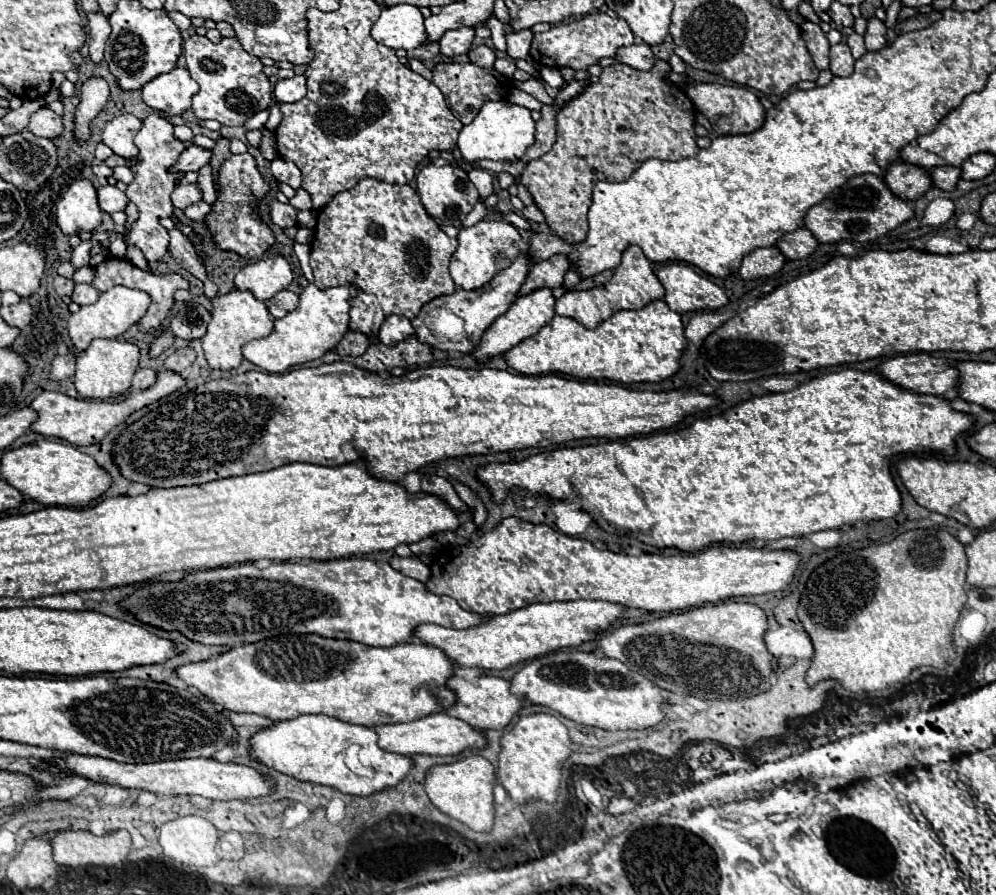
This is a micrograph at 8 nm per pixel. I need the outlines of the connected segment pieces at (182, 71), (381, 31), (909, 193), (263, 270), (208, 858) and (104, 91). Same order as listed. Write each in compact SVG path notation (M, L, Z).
M174 68L168 74L160 74L142 88L142 100L158 112L180 116L190 108L192 96L198 92L198 84L190 78L186 68Z
M412 4L384 8L378 22L372 26L370 34L374 36L374 40L394 50L412 50L428 40L424 16L420 8Z
M902 160L894 162L888 168L884 180L886 180L888 188L896 196L902 196L904 200L916 200L932 186L932 178L926 168L914 166L914 164L902 162Z
M270 254L254 264L244 266L236 274L234 284L238 290L252 290L260 300L270 300L280 290L288 288L292 278L294 274L288 260L280 254Z
M182 816L166 822L160 830L160 846L172 860L212 866L220 858L216 854L218 830L202 816Z
M92 76L82 84L80 102L74 112L74 142L86 142L92 136L90 124L106 108L110 98L110 86L100 76Z

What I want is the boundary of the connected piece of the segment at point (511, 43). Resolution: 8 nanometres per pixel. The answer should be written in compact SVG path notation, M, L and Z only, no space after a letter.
M504 26L504 34L506 34L506 42L508 42L508 56L518 60L518 58L528 58L528 52L530 52L530 44L532 44L532 38L534 38L534 32L532 30L520 30L520 32L514 32L512 26Z

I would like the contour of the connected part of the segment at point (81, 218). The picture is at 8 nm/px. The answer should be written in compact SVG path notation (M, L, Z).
M76 180L56 202L56 224L64 234L92 232L102 222L96 188L90 180Z

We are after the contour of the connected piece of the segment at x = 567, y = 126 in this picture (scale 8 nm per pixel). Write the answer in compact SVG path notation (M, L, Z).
M656 60L654 68L648 72L634 70L626 64L612 64L604 68L596 84L586 86L582 94L578 94L576 98L572 98L568 104L560 108L556 116L558 134L552 150L526 164L520 176L520 182L532 194L534 204L542 210L550 230L562 240L566 240L568 244L584 242L588 236L588 210L592 204L592 186L596 182L628 180L636 164L648 158L682 160L688 156L696 156L700 152L700 148L696 146L696 134L694 134L694 122L696 122L694 104L682 88L678 88L666 78L666 74L670 72L672 68L666 60Z

